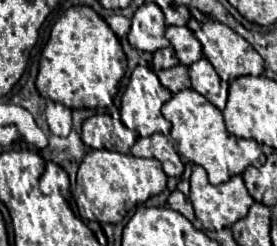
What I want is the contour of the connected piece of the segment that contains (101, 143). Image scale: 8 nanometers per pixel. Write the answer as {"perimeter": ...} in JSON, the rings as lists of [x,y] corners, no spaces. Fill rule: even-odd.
{"perimeter":[[[96,114],[82,124],[82,142],[88,148],[106,148],[128,154],[136,138],[136,132],[128,130],[120,120],[114,120],[110,114]]]}

